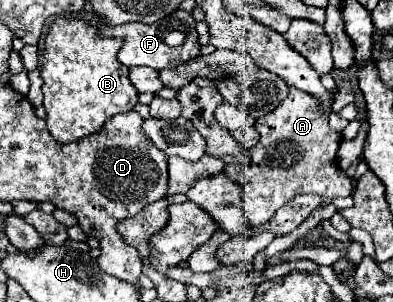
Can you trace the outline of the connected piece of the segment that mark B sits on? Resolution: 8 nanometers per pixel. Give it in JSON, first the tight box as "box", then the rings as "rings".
{"box":[42,18,138,144],"rings":[[[56,18],[52,22],[44,44],[42,92],[46,124],[56,142],[68,144],[96,134],[112,116],[130,112],[138,104],[138,92],[128,80],[128,68],[116,58],[120,46],[120,38],[100,38],[98,30],[84,20]]]}

